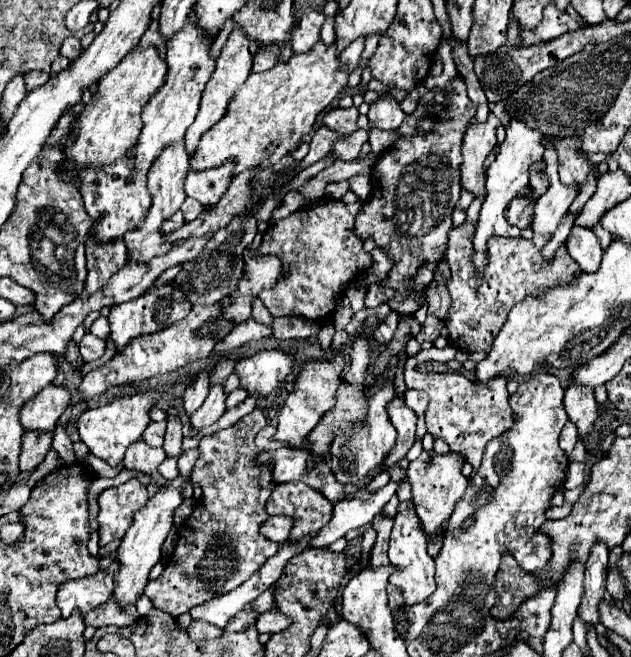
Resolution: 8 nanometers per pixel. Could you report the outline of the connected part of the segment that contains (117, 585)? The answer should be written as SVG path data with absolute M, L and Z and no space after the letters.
M176 476L172 480L166 480L164 486L158 488L158 492L146 502L146 508L140 508L134 512L134 524L122 538L122 544L118 548L118 562L120 570L114 574L114 596L122 606L136 604L140 592L148 584L148 574L152 566L160 560L160 548L172 528L172 514L182 504L182 488L188 482L184 476Z

